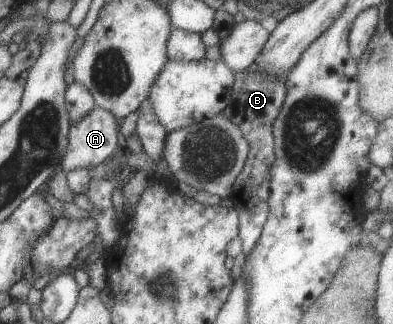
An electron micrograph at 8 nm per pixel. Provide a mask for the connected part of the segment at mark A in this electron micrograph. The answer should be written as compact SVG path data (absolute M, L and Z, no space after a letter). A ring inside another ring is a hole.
M97 105L69 131L69 142L62 160L66 171L90 169L116 153L120 141L120 124L114 113Z

